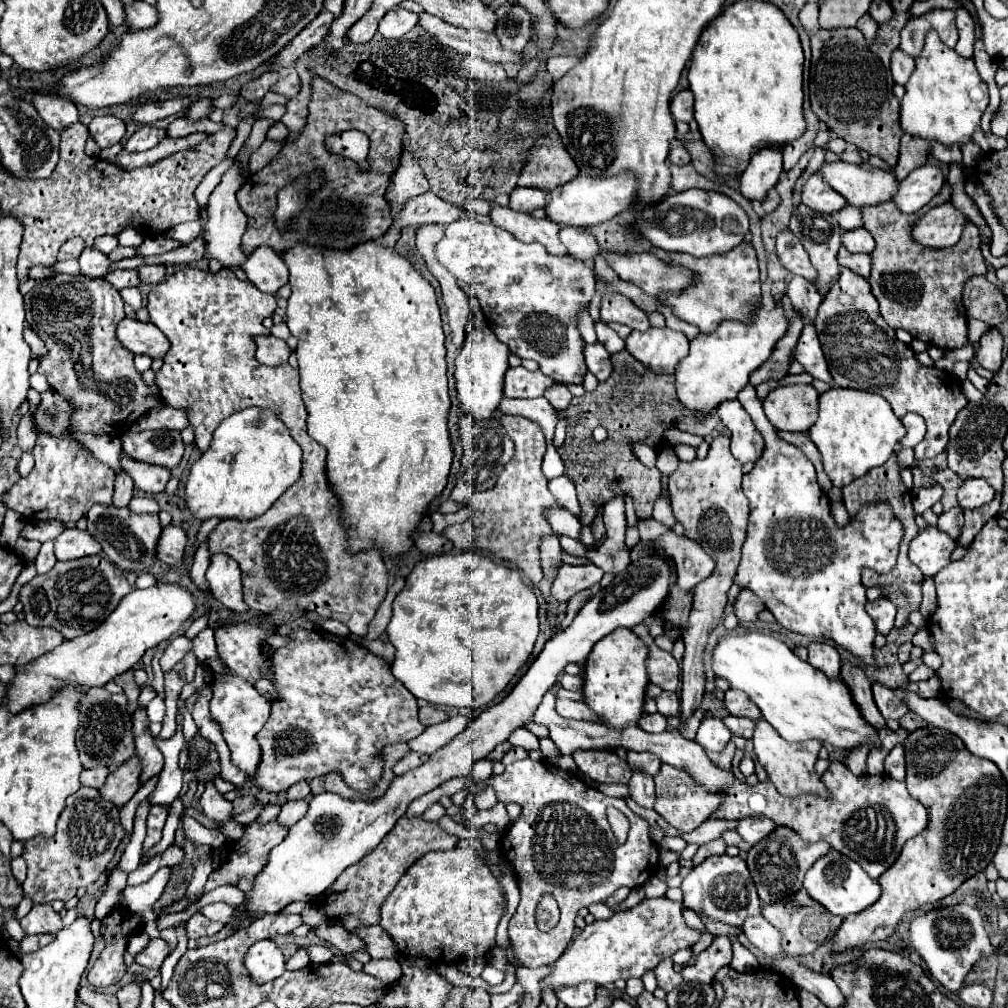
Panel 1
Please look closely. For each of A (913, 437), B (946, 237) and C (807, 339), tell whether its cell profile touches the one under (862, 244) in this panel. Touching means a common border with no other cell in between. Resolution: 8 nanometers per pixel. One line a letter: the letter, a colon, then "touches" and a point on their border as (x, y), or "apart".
A: apart
B: apart
C: apart

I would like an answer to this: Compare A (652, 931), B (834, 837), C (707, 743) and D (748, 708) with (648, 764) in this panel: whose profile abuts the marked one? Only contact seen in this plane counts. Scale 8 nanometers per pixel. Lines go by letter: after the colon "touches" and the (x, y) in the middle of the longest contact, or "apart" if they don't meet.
A: apart
B: touches (647, 752)
C: apart
D: apart

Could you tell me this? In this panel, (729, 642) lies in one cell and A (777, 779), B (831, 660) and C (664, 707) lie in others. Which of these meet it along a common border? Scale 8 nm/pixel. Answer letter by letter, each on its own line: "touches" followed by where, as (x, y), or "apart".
A: touches (784, 738)
B: touches (821, 671)
C: apart

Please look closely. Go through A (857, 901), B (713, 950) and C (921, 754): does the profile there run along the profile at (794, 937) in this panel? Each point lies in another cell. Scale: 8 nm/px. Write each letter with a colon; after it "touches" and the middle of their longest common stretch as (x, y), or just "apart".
A: touches (821, 904)
B: apart
C: touches (838, 928)

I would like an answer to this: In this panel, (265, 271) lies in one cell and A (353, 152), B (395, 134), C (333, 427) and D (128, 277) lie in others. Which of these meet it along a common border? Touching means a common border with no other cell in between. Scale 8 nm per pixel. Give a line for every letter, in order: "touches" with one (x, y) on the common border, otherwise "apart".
A: apart
B: touches (265, 245)
C: touches (285, 265)
D: apart

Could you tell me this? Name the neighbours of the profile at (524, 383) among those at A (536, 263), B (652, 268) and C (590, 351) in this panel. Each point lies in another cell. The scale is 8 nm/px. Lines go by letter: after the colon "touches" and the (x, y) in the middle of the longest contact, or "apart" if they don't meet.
A: touches (547, 375)
B: apart
C: apart

